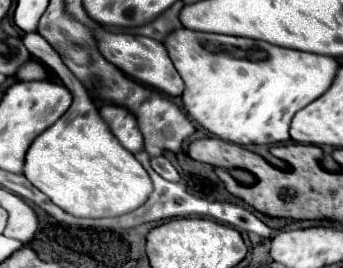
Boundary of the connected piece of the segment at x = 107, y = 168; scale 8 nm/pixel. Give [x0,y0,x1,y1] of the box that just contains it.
[23,33,153,217]

